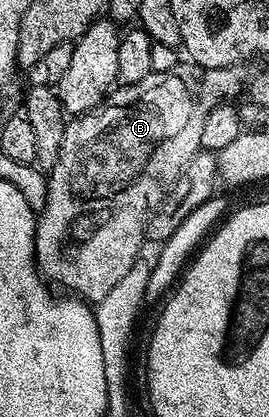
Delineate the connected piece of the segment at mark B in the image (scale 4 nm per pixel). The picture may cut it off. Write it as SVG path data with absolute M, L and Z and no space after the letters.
M181 62L173 70L150 72L145 78L141 78L141 82L116 87L102 104L92 108L89 112L67 120L65 138L61 142L57 162L50 168L47 176L47 201L35 221L35 267L52 285L60 284L61 287L68 288L71 291L68 293L74 294L78 299L97 306L101 302L101 298L105 298L105 294L109 294L109 290L113 290L113 286L117 282L121 282L121 278L125 278L125 274L129 274L129 266L133 266L133 262L140 259L142 252L139 251L143 248L143 232L145 236L149 228L149 214L163 203L163 199L175 185L175 180L181 174L181 170L200 152L201 129L205 127L205 118L209 118L209 114L218 104L235 98L231 96L237 95L246 86L247 79L251 76L247 67L246 63L241 63L224 68L206 68L200 64Z

